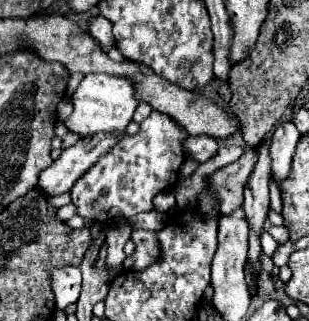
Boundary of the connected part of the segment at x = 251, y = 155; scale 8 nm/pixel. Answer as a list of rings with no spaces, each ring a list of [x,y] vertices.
[[[247,151],[235,163],[207,177],[209,179],[207,183],[211,183],[217,191],[221,215],[229,215],[243,203],[243,185],[247,183],[253,165],[255,165],[255,151]]]

